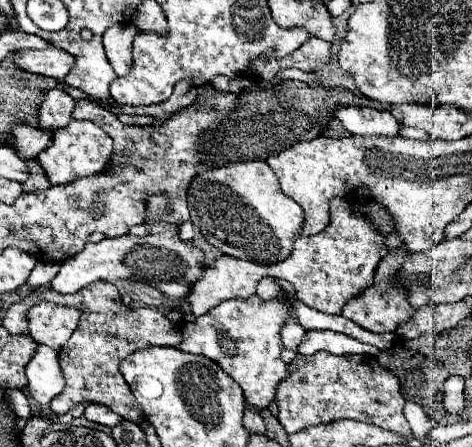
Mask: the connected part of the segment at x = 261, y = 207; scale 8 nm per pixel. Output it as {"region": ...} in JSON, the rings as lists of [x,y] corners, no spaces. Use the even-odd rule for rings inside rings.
{"region":[[[243,161],[243,163],[227,163],[227,165],[213,165],[209,169],[205,169],[203,173],[199,171],[195,175],[195,179],[191,181],[189,185],[189,191],[187,191],[187,205],[189,205],[189,211],[191,211],[191,221],[193,225],[201,231],[201,235],[205,237],[207,243],[211,243],[213,247],[217,247],[221,253],[225,255],[231,255],[231,257],[237,257],[237,259],[247,259],[247,261],[255,261],[255,263],[277,263],[277,261],[283,261],[289,257],[291,249],[293,249],[293,241],[297,237],[297,231],[299,231],[299,225],[303,225],[303,211],[301,211],[301,205],[291,201],[283,191],[281,191],[281,185],[279,185],[279,179],[275,175],[275,171],[265,163],[265,161]]]}

